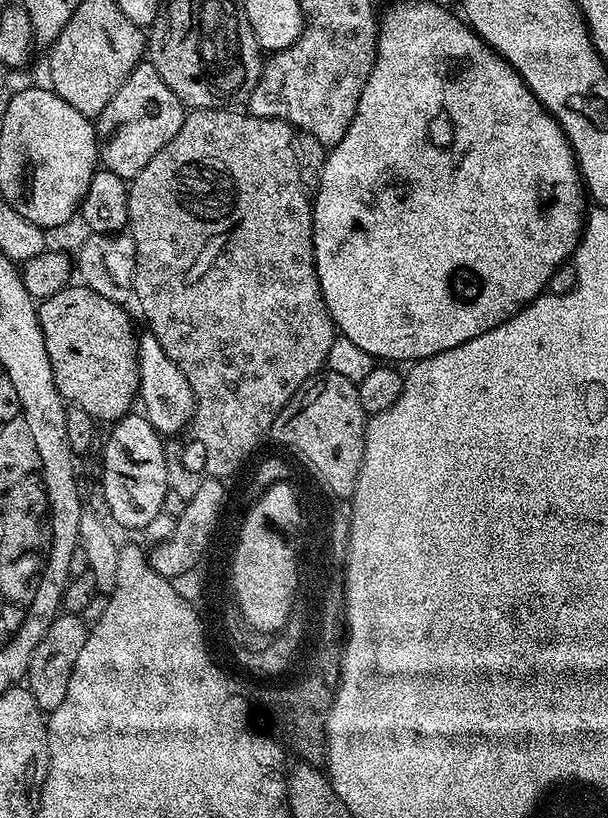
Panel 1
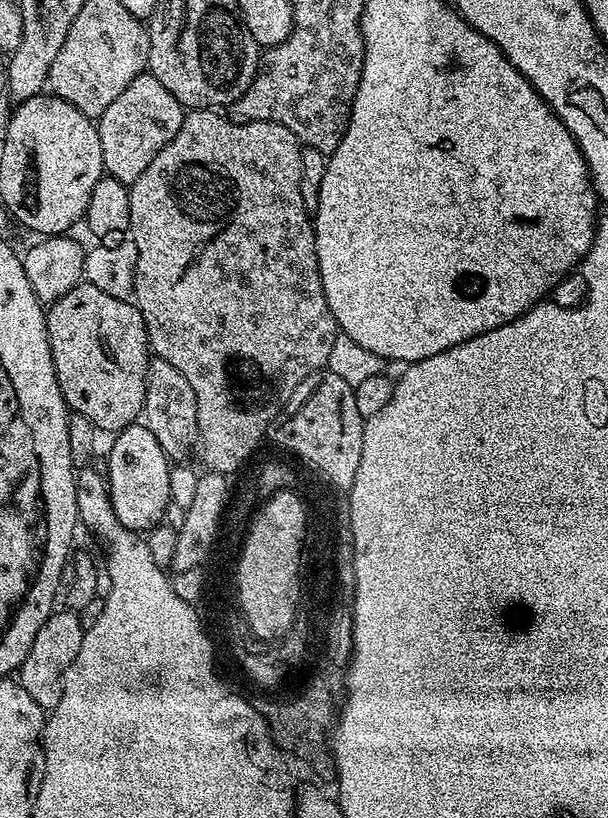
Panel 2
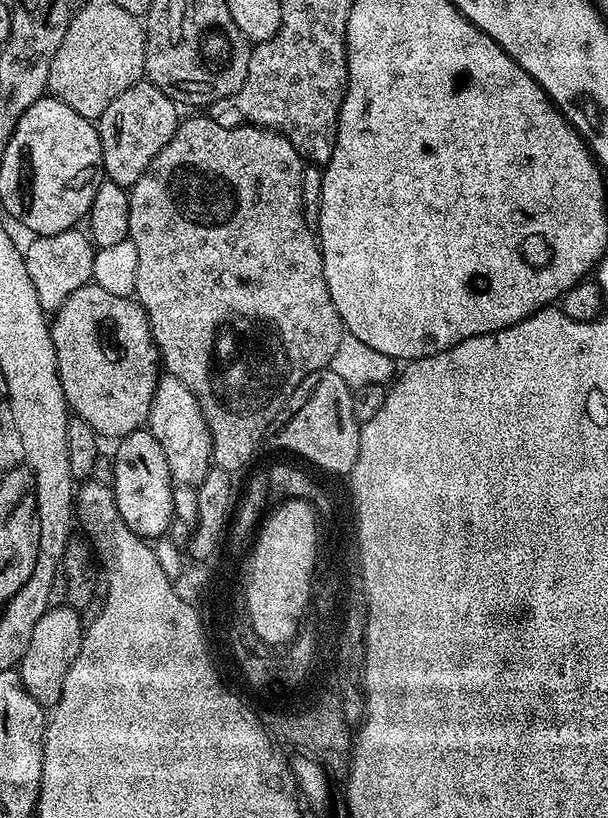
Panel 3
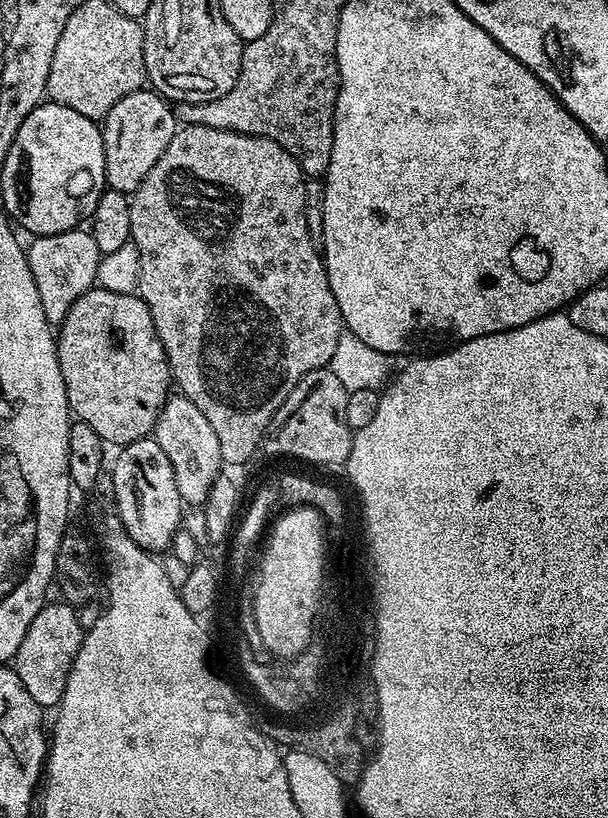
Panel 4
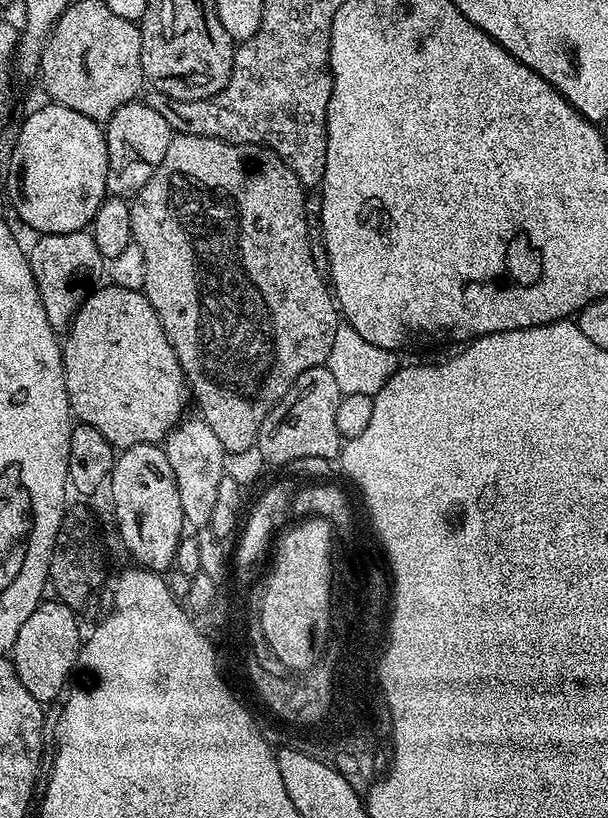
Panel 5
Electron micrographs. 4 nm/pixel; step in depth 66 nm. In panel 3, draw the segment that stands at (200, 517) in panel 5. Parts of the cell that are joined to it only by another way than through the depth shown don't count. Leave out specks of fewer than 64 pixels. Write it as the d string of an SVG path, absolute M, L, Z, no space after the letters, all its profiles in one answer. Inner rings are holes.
M161 375L146 421L153 438L166 454L166 466L176 484L199 486L212 463L212 431L208 428L195 394L176 376Z

